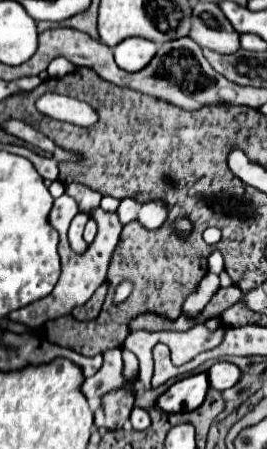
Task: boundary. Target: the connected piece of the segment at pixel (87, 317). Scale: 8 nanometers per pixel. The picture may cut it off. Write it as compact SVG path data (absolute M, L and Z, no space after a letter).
M104 283L102 287L98 287L98 291L92 295L92 299L90 299L86 305L76 307L76 309L72 311L72 317L78 319L78 321L92 321L92 319L96 319L98 313L100 313L102 301L104 301L104 297L106 297L106 287L108 287L106 283Z

